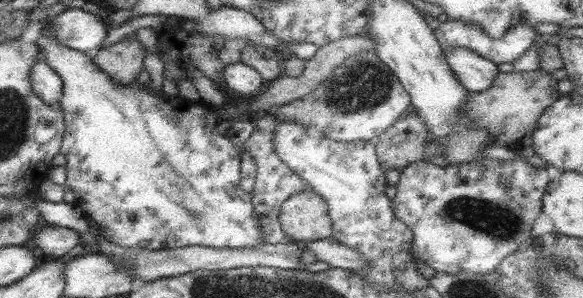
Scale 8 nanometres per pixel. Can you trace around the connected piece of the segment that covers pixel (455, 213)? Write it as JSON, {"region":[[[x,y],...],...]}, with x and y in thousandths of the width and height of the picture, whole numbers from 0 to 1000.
{"region":[[[899,530],[885,537],[861,540],[854,534],[832,534],[827,544],[816,544],[816,550],[789,550],[789,557],[770,554],[767,560],[756,560],[744,554],[734,540],[717,540],[707,547],[690,570],[686,570],[686,601],[678,617],[678,661],[671,671],[672,705],[681,738],[686,738],[695,758],[700,758],[707,772],[707,852],[714,866],[714,876],[727,879],[731,893],[738,893],[741,906],[748,913],[775,919],[789,909],[808,913],[813,919],[832,923],[847,916],[851,896],[885,839],[897,832],[913,799],[913,772],[918,765],[918,742],[926,718],[930,668],[943,614],[940,597],[940,577],[937,564],[921,564],[909,554]]]}

